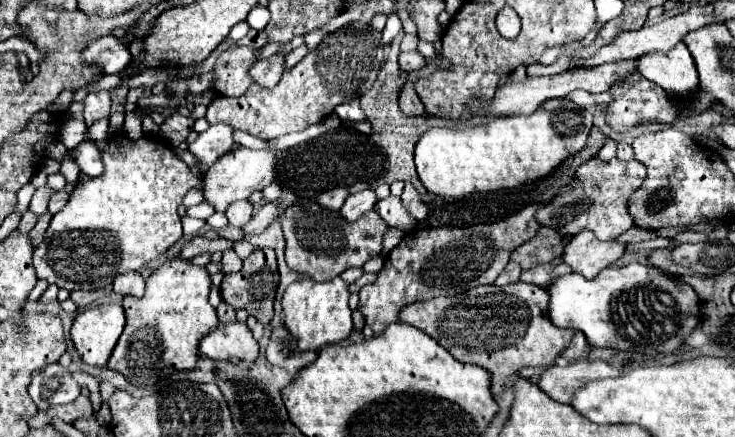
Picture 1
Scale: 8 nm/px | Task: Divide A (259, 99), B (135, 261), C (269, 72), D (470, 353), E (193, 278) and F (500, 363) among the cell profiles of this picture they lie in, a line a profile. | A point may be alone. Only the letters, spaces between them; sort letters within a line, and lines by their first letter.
A
B
C
D F
E

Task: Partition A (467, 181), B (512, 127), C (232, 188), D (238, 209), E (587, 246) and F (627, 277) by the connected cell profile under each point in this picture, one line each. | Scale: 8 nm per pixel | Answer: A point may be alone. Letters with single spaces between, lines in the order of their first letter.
A B
C
D
E
F

